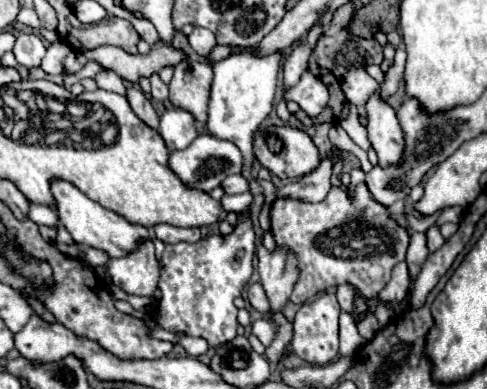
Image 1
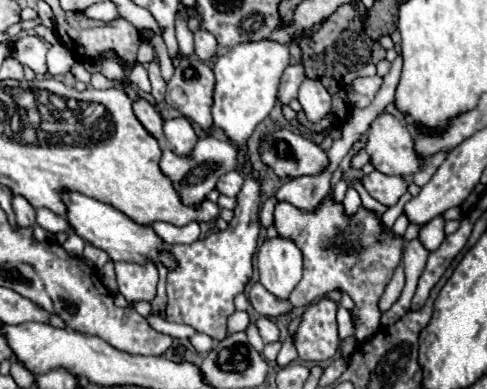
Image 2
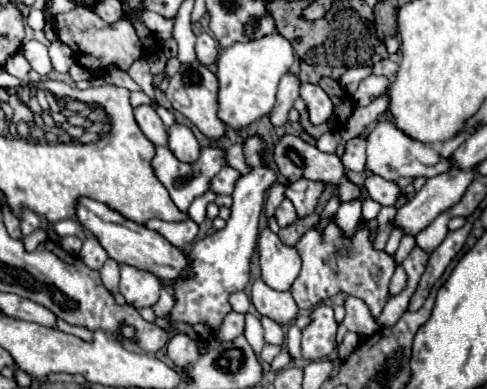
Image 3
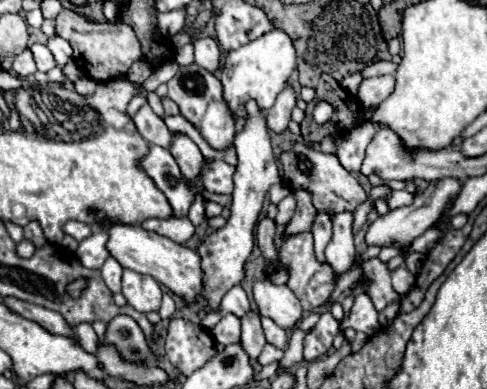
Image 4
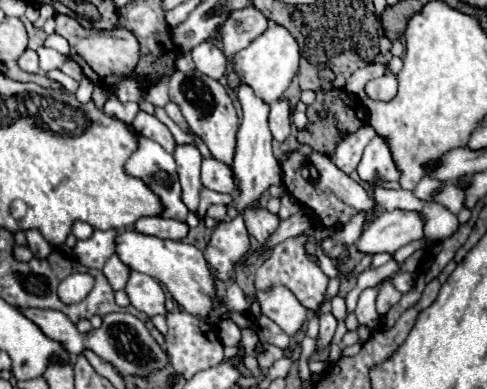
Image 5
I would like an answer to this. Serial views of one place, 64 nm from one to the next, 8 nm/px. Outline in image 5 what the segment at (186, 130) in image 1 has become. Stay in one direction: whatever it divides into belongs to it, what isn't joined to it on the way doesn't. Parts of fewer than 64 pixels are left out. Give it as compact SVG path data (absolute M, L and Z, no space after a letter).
M178 144L174 150L174 160L178 164L178 176L182 184L182 200L190 210L198 208L198 194L202 188L200 182L200 162L202 156L192 144Z

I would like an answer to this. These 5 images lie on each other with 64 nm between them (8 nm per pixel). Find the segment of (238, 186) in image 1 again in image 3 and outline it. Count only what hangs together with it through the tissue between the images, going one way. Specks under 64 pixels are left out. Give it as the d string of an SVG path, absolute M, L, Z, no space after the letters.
M224 166L224 168L220 170L220 174L212 180L210 190L212 190L212 192L216 192L216 194L232 194L238 178L240 178L240 174L238 174L234 168Z

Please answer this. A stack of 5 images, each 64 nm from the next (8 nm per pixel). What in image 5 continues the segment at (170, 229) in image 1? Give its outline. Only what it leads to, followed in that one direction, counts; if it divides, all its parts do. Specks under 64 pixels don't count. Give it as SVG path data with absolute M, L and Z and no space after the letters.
M154 216L154 218L140 218L134 224L134 230L142 232L142 234L150 234L150 236L158 236L158 238L172 238L172 240L182 240L188 236L188 224L180 222L180 220L168 220L162 216Z

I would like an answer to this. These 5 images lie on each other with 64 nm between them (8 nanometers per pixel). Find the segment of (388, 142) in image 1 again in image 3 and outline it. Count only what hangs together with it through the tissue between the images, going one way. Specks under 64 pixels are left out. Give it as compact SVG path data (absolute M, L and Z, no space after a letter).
M380 120L366 136L368 146L366 146L366 154L368 154L368 162L366 168L372 170L374 174L386 178L386 180L398 180L402 176L406 178L416 178L416 176L424 176L424 178L432 178L436 174L442 174L450 168L450 160L440 158L436 150L432 150L430 146L412 140L408 134L400 132L400 128L396 128L396 124L392 120Z

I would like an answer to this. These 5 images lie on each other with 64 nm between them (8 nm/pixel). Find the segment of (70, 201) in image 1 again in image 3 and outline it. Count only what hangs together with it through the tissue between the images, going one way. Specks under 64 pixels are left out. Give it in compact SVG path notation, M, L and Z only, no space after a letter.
M78 198L76 200L76 220L82 224L82 228L96 236L100 240L100 246L108 252L108 256L112 260L116 260L118 264L128 264L128 266L136 266L140 270L148 270L152 274L156 274L160 280L164 280L166 284L170 284L174 278L178 278L178 274L182 274L184 266L188 264L188 258L170 242L166 242L158 232L136 224L128 218L124 218L120 212L112 210L110 206L92 200L92 198Z

